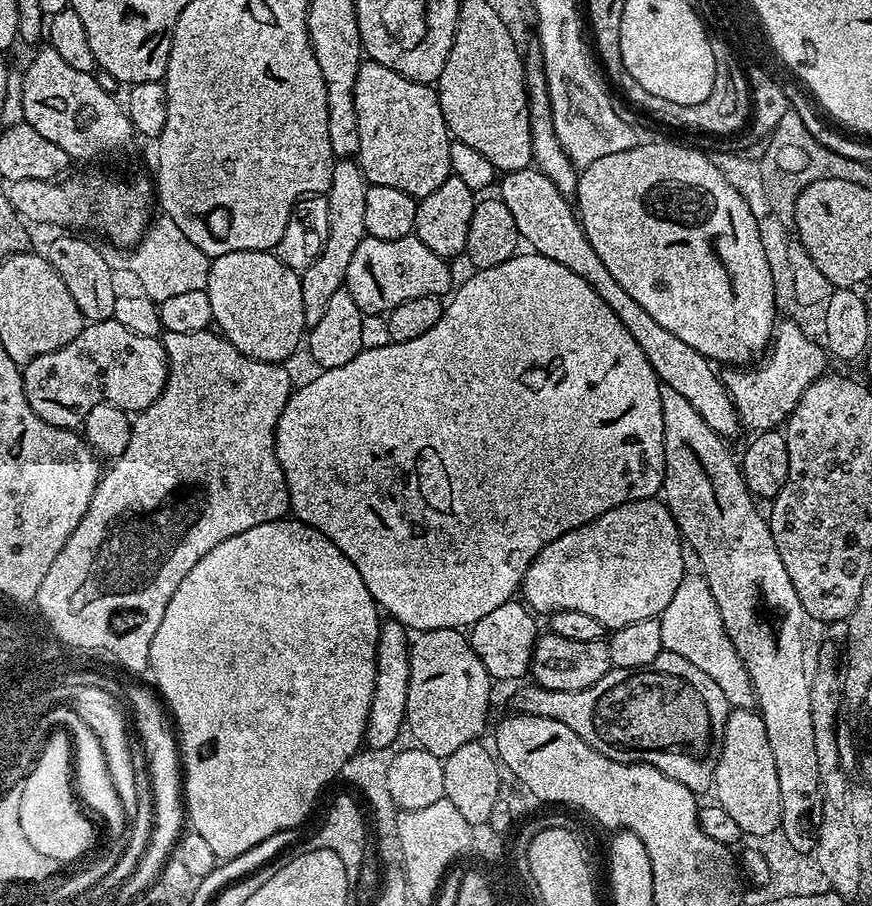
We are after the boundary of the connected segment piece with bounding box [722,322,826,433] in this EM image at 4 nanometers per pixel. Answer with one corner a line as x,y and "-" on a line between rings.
777,323
771,345
758,362
751,366
741,367
739,370
728,370
723,373
724,385
728,387
730,398
738,410
741,425
745,429
752,428
753,433
779,429
787,421
789,414
794,410
794,406
798,406
802,394
815,380
819,380
821,376
825,375
825,349
819,343
816,345
812,341
815,339
799,323
796,324

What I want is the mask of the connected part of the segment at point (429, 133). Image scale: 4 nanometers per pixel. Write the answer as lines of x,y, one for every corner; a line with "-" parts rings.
365,59
360,65
360,69
356,75
356,81
354,82
354,110
358,114
358,142
360,143
358,163
368,184
390,186
394,190
402,190
402,194
406,194
407,196
423,198
426,194
434,194
434,190
438,190
438,186
442,186
442,182
446,182
446,178
453,175
450,164
450,146
452,140
450,139
450,133
444,121
440,98
435,87
427,84
419,84
402,74
398,74
394,70
390,70
386,66
382,66
378,62

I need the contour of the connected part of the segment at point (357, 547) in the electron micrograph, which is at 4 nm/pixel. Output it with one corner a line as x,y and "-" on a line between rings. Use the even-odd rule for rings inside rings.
536,252
514,255
498,266
481,268
471,274
473,276
461,288
459,285
451,293
452,301
449,299
445,303
442,318
438,318
438,323
430,330
426,330
426,334
421,334
419,338
414,338
411,342
378,346
378,350
363,349
357,356
350,358
350,362
346,362
346,366
323,369
319,374
316,374
320,376
306,381
301,388
299,385
293,391
292,397
288,399
278,418
276,427
276,457
282,466
282,474
286,478
288,507
291,515
306,526
318,530
326,538
330,538
330,542
334,542
334,546
338,546
338,550
342,550
342,554
346,554
346,558
350,558
350,562
354,562
358,574
362,574
362,582
366,582
366,590
370,590
377,606
385,613
388,611
392,615
389,617
395,623
404,625
405,629
416,634
443,628
471,629
472,625
478,623
482,618
486,618
486,614
490,614
490,610
498,610
498,606
513,599
521,591
524,575
530,562
534,562
536,555
547,544
562,538
562,534
566,534
570,530
586,526
594,518
606,514
606,510
614,510
618,506
630,502
653,499
664,487
664,431
662,430
660,379
656,376
654,366
650,366
646,354
642,354
642,346
638,346
638,342
634,342
634,334
630,334
630,330
626,330
626,326
622,326
618,314
614,314
614,310
610,310
610,306
606,306
606,302
602,298
598,298
592,285
582,278
578,278
578,274
574,274
574,270
570,270
550,258
540,256

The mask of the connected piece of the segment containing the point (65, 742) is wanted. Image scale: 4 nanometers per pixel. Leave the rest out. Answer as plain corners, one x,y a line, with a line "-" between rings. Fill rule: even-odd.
64,730
55,731
54,734
57,740
52,740
52,745
35,757
38,762
36,776
32,776
32,780
28,780
28,788
24,788
20,807
22,834
27,834
28,841
36,844
36,849
40,852
48,852
48,856
53,858
72,858
76,862
76,852
84,856
92,844
92,824
87,820
85,809
74,791
73,745
69,734

